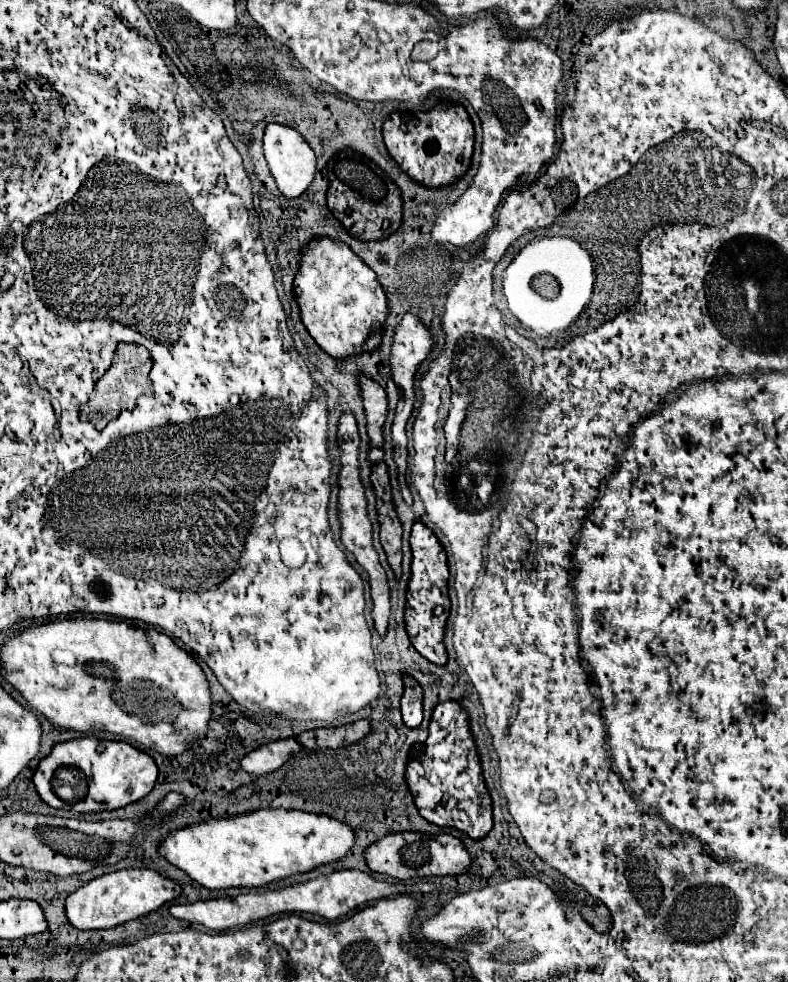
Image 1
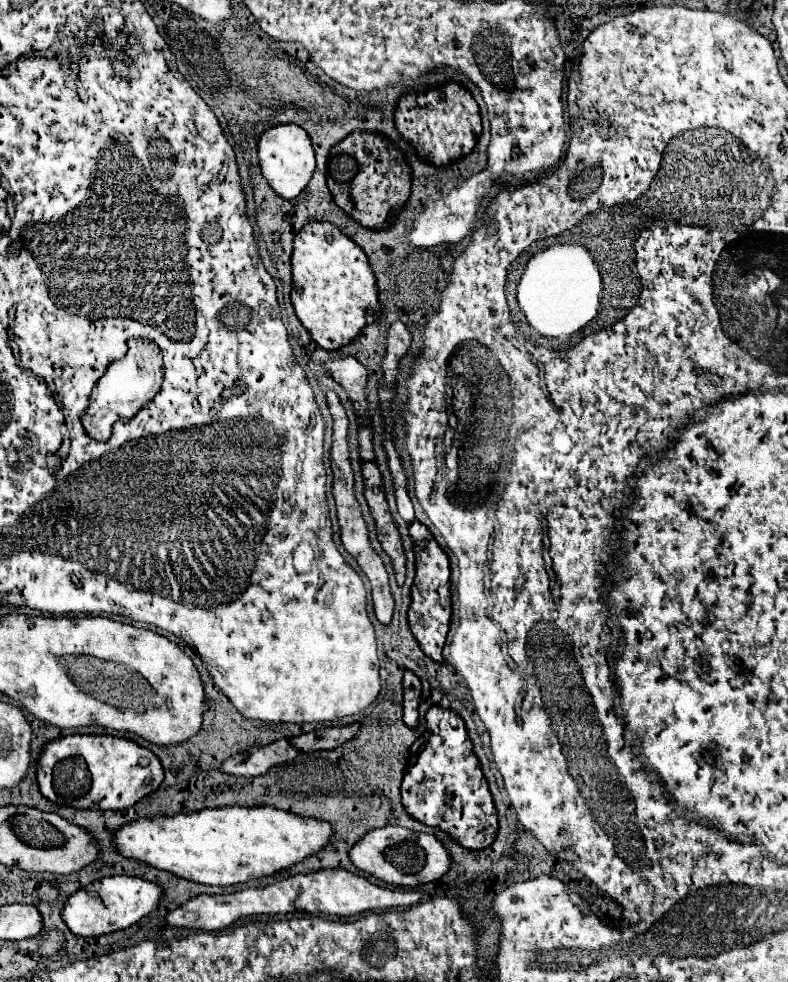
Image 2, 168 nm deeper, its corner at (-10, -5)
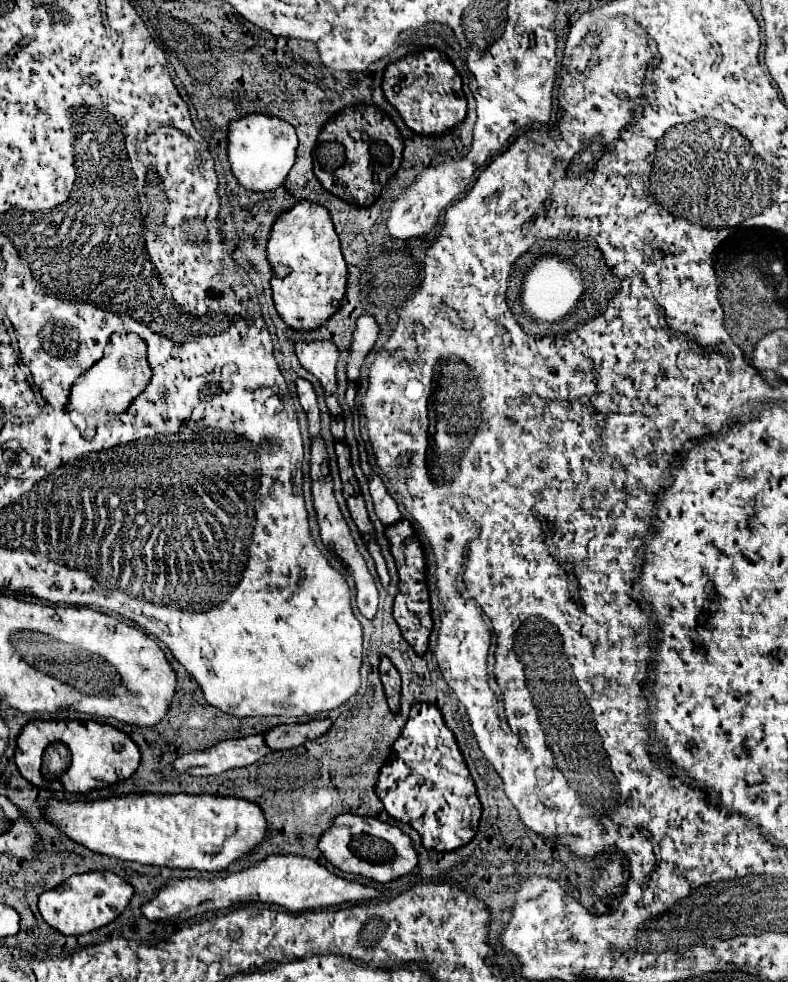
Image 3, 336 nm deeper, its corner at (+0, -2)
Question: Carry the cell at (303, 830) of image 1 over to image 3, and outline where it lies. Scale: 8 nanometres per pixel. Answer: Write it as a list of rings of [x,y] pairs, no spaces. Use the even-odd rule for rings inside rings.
[[[186,793],[128,795],[92,803],[50,801],[46,817],[58,825],[60,831],[70,835],[70,839],[76,839],[94,853],[142,865],[210,873],[224,871],[236,859],[250,855],[272,831],[272,825],[252,801]]]

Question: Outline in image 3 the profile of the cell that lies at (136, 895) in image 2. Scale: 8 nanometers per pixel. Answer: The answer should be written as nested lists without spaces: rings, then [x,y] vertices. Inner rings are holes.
[[[110,871],[84,873],[84,875],[72,875],[60,889],[42,893],[38,899],[38,909],[42,919],[50,927],[58,929],[62,935],[82,935],[112,923],[128,907],[132,895],[134,887],[116,873]]]

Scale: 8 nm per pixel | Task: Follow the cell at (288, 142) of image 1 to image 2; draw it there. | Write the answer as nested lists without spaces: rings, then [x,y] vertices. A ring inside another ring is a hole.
[[[280,124],[280,126],[274,126],[274,128],[266,130],[264,134],[260,134],[258,160],[260,160],[262,176],[266,178],[270,188],[286,200],[296,198],[306,188],[306,184],[310,182],[312,172],[316,168],[312,142],[310,142],[306,130],[296,124]]]

